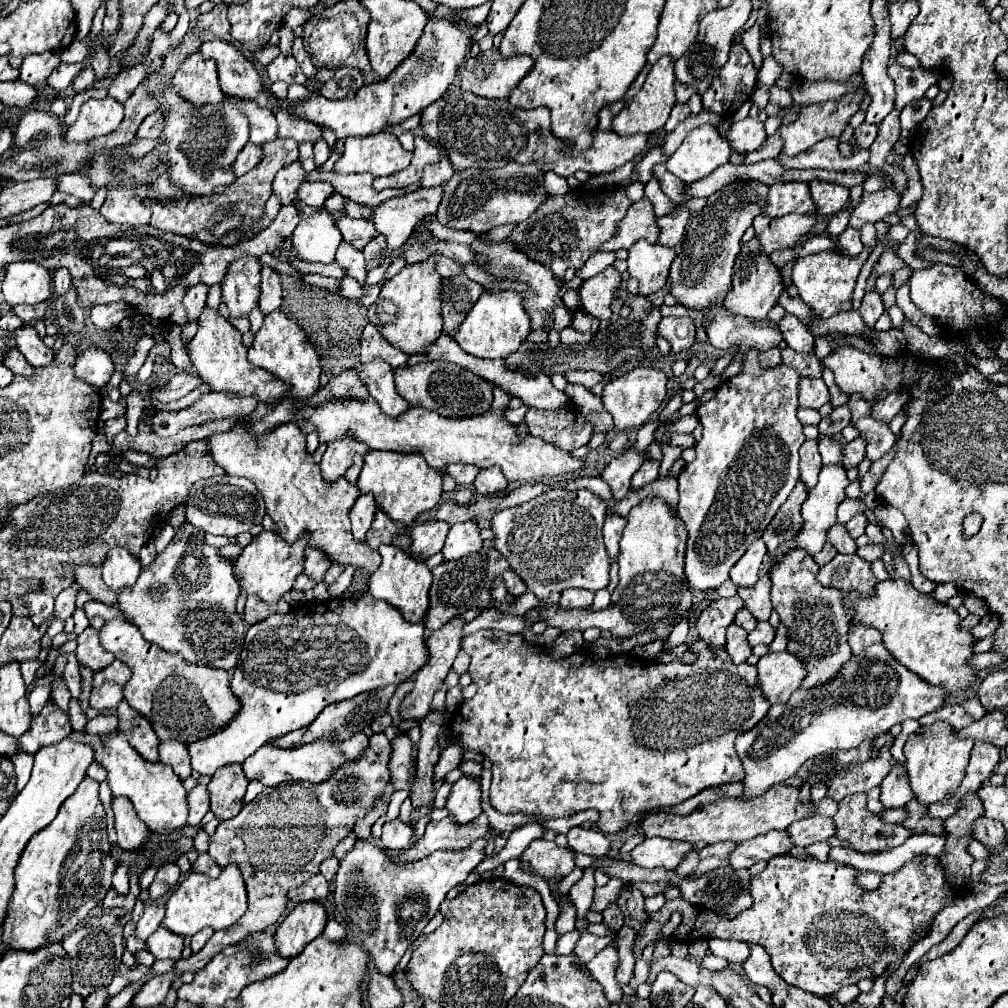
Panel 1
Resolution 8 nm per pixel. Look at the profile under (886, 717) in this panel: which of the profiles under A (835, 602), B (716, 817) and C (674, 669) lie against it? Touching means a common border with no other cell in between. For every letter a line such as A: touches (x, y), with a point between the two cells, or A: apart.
A: touches (829, 679)
B: touches (763, 792)
C: touches (742, 734)

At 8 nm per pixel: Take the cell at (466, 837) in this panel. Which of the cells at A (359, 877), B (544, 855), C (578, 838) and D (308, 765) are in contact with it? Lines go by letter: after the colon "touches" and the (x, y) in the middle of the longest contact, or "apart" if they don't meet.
A: touches (438, 850)
B: apart
C: apart
D: apart

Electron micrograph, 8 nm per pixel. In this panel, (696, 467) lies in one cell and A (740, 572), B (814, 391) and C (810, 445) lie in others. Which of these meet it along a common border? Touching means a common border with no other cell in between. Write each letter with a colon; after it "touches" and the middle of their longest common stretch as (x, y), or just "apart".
A: touches (741, 556)
B: touches (798, 392)
C: touches (798, 459)

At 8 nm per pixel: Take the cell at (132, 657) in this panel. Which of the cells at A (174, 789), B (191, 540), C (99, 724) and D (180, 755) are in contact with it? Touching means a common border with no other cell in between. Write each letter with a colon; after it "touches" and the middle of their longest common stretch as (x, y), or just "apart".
A: apart
B: touches (171, 652)
C: apart
D: touches (175, 740)

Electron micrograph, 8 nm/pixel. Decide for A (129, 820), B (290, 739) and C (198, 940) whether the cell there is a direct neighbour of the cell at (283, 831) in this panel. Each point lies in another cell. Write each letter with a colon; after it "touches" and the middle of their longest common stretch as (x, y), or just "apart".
A: apart
B: apart
C: touches (204, 944)

